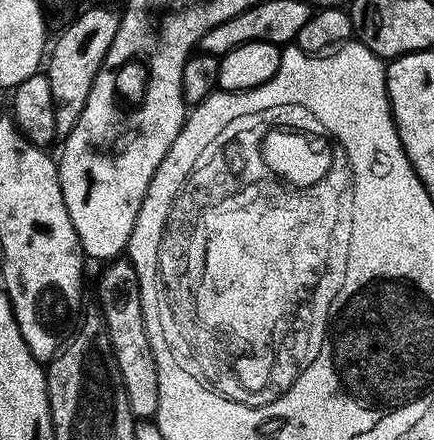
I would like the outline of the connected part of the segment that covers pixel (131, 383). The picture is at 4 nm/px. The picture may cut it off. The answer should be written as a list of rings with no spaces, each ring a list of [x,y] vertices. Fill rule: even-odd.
[[[117,259],[107,266],[100,277],[100,309],[106,327],[110,331],[110,343],[130,399],[132,414],[137,422],[151,421],[160,410],[160,384],[158,383],[158,363],[148,338],[148,328],[142,307],[140,280],[131,260]]]

